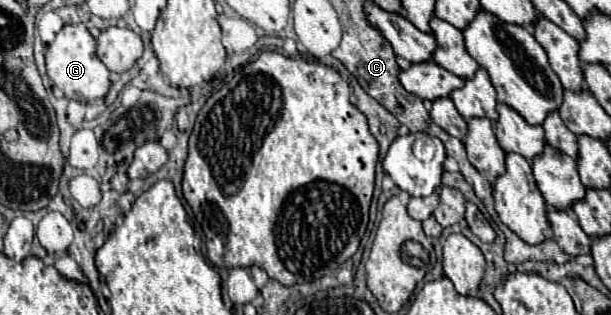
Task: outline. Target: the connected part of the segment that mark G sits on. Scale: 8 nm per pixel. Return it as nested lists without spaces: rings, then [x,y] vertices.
[[[69,23],[65,25],[55,41],[47,47],[45,53],[47,61],[47,75],[55,87],[63,91],[67,99],[75,99],[81,103],[91,103],[95,99],[103,99],[109,91],[109,69],[99,61],[95,55],[95,39],[83,23]]]

